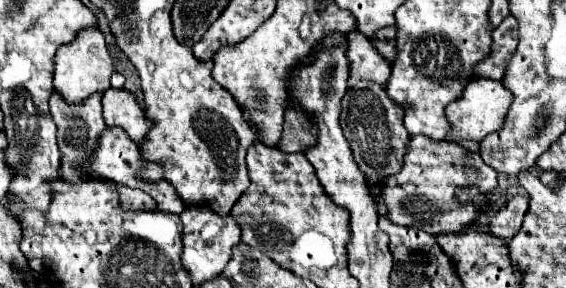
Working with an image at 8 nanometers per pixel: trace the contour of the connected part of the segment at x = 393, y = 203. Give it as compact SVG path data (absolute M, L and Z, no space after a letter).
M416 135L408 143L408 151L404 157L404 167L400 173L386 179L382 185L382 197L388 205L388 217L396 225L418 227L430 235L438 235L442 231L460 231L476 221L476 217L484 211L472 203L460 205L454 197L454 191L462 185L478 185L484 193L496 187L496 171L488 167L480 153L466 151L456 143L436 143L426 135Z

